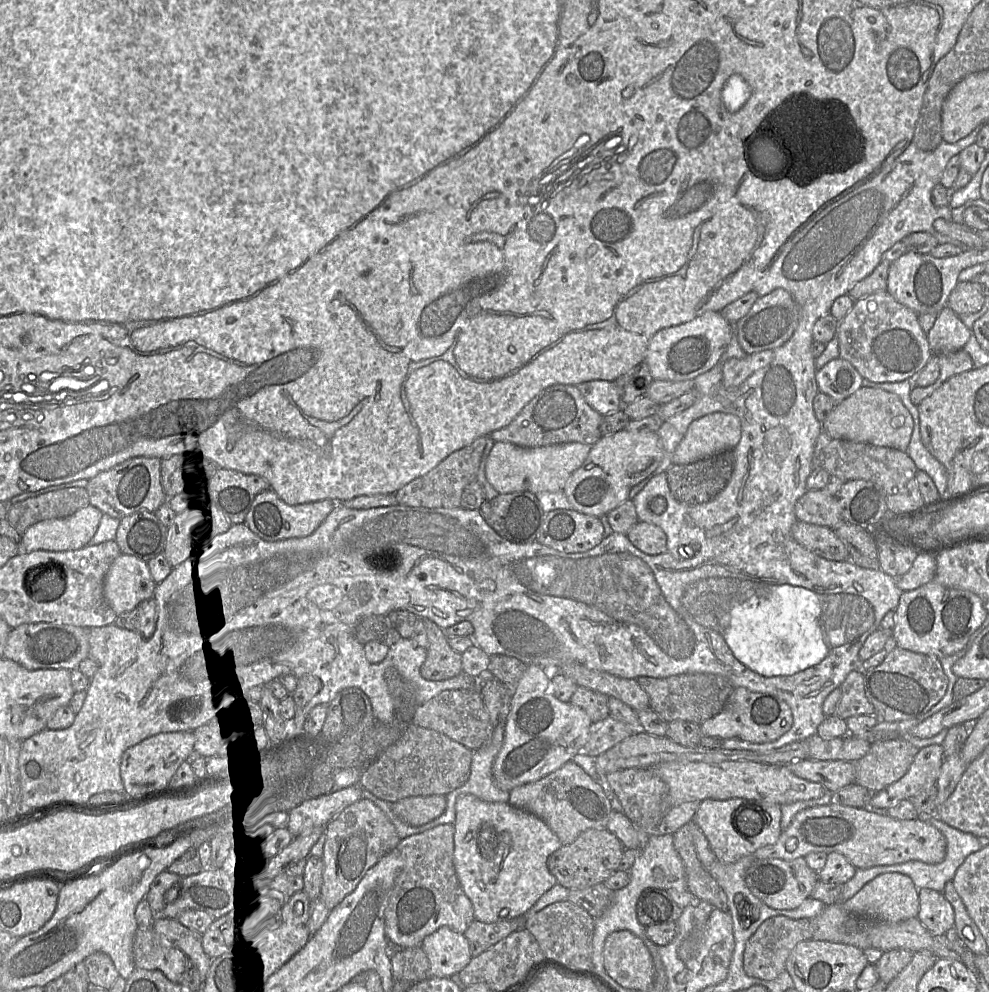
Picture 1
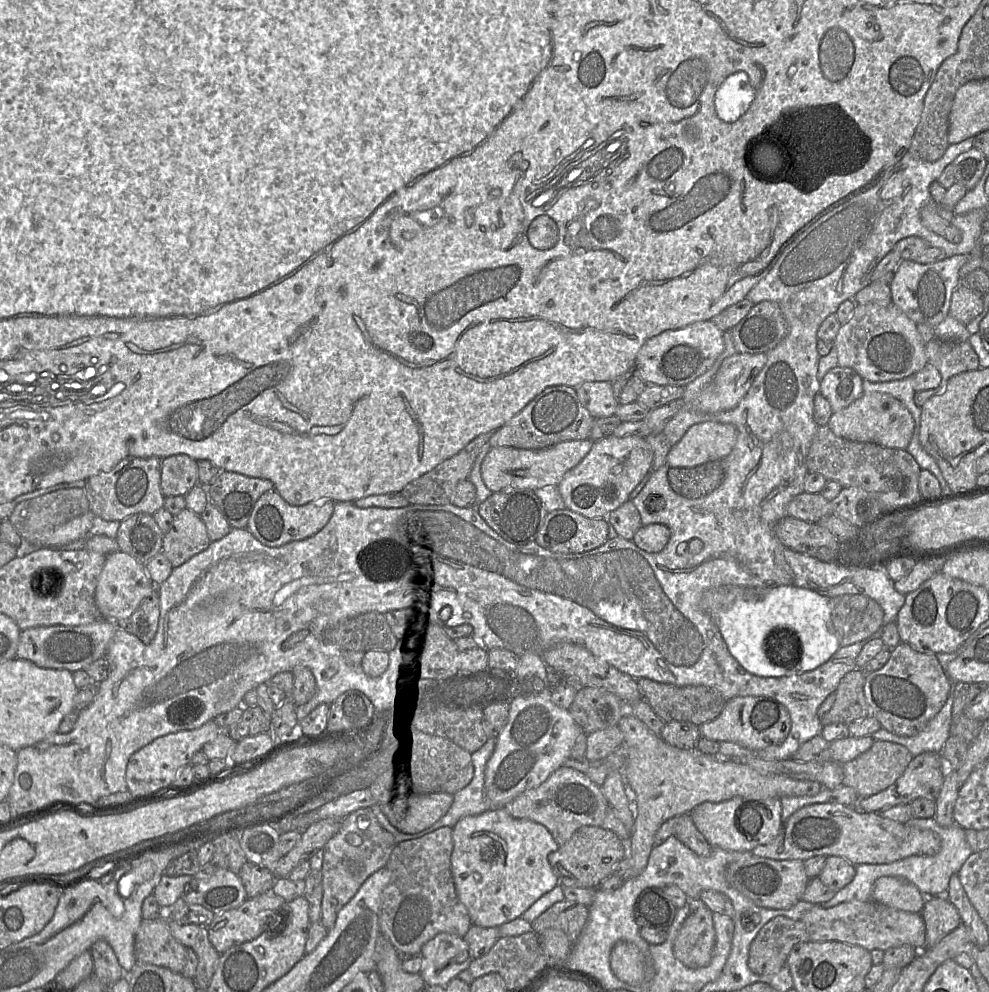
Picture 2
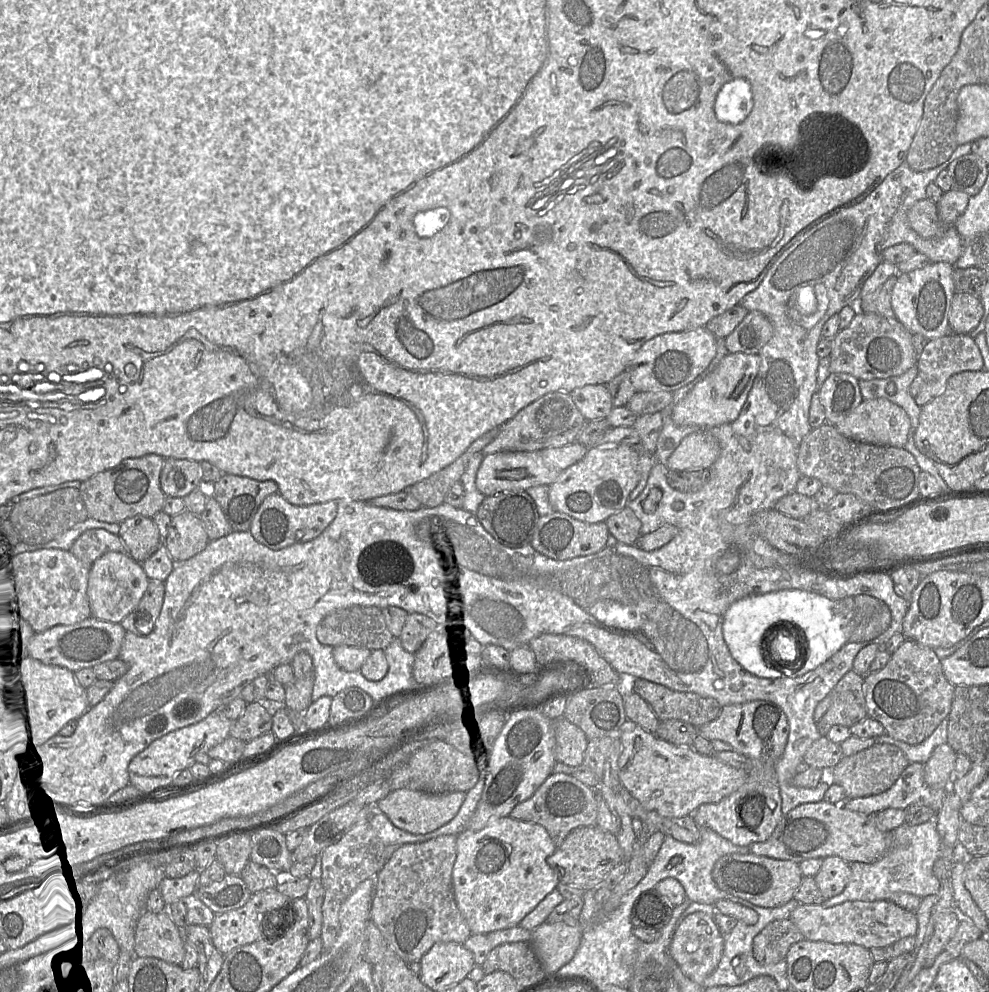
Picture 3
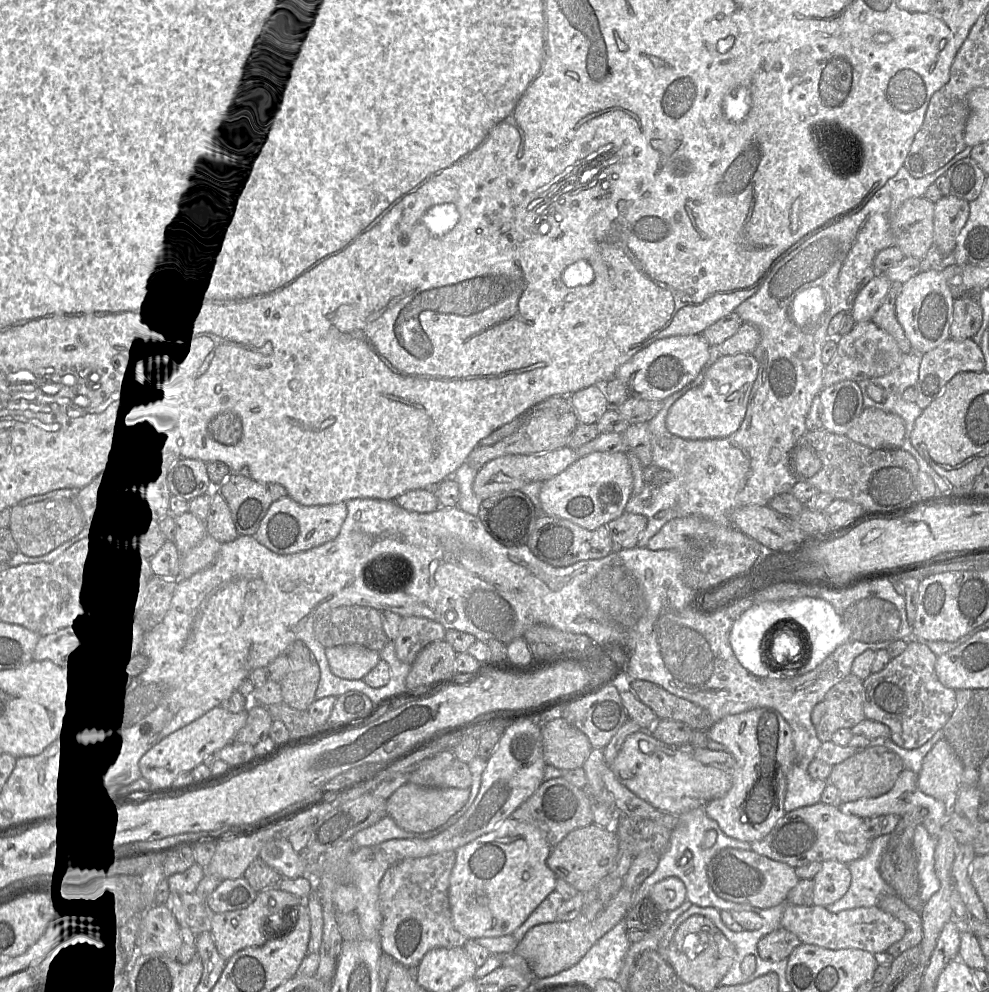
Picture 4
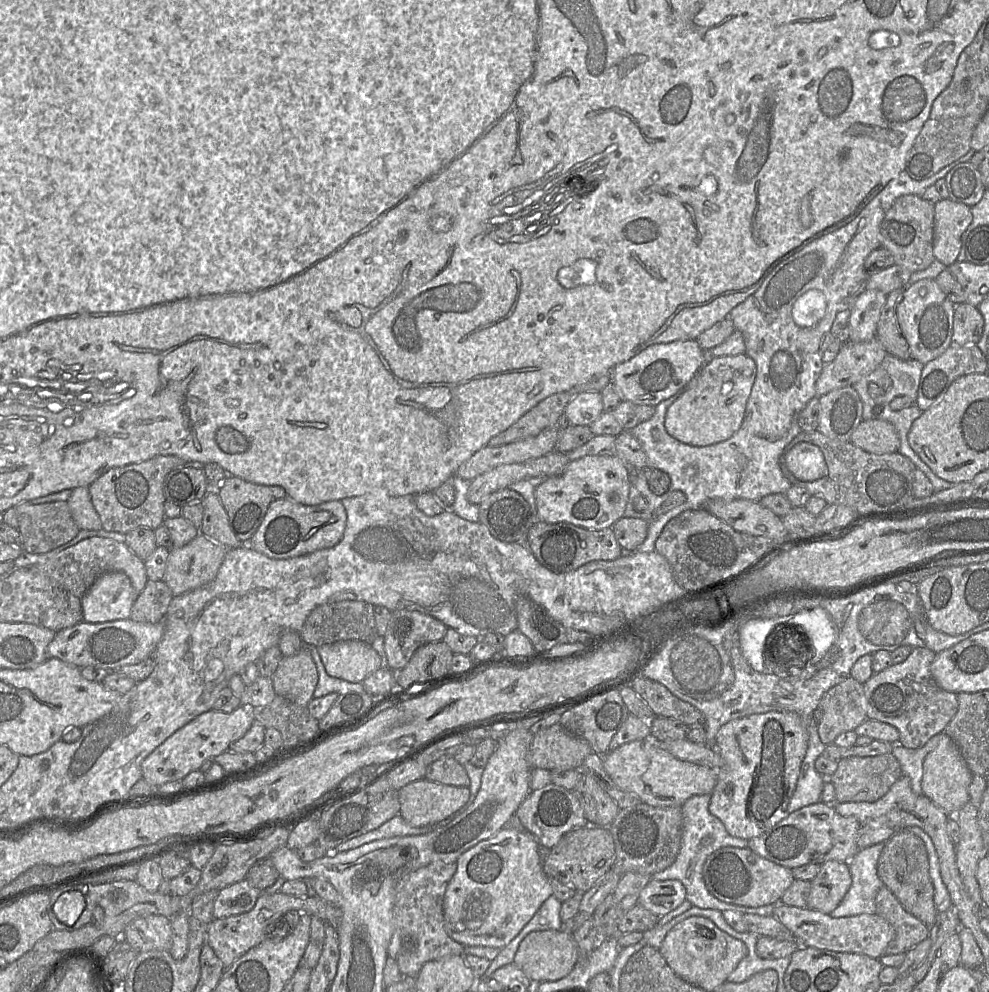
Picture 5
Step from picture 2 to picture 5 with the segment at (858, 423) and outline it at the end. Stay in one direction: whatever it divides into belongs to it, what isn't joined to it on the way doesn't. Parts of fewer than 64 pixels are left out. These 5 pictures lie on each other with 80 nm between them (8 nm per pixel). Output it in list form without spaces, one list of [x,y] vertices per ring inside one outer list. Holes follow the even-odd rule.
[[[880,419],[862,420],[850,441],[862,450],[877,455],[897,452],[900,445],[895,427]]]

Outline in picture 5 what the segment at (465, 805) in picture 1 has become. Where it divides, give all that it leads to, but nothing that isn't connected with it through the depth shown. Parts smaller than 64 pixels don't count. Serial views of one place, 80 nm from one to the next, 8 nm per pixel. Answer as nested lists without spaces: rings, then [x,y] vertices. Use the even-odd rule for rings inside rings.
[[[505,826],[504,828],[502,828],[496,835],[494,835],[493,837],[487,839],[487,840],[483,840],[481,842],[479,842],[478,844],[476,844],[475,846],[473,846],[472,848],[470,848],[469,850],[467,850],[466,852],[464,852],[462,855],[460,855],[460,857],[458,858],[456,864],[457,864],[457,869],[456,872],[454,874],[454,876],[452,877],[451,881],[448,884],[448,887],[446,889],[446,892],[444,894],[444,902],[443,902],[443,909],[444,909],[444,928],[446,933],[456,942],[459,942],[460,944],[462,944],[465,947],[471,947],[471,946],[489,946],[489,947],[495,947],[498,949],[503,949],[505,946],[507,946],[511,940],[513,938],[515,938],[519,932],[524,928],[524,926],[533,918],[533,916],[535,915],[535,913],[538,911],[538,909],[540,908],[540,906],[543,904],[543,902],[548,899],[551,895],[553,895],[553,889],[552,886],[548,880],[548,876],[545,874],[544,870],[543,870],[543,864],[544,864],[544,850],[549,850],[549,849],[542,849],[538,840],[531,834],[531,833],[522,833],[519,832],[513,828],[507,827]]]

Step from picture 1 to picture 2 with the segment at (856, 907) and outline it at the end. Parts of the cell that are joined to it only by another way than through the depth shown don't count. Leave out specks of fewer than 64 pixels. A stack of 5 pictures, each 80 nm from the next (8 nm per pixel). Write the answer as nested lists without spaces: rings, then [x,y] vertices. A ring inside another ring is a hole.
[[[880,877],[873,886],[874,901],[906,912],[920,913],[926,898],[914,884],[900,877]]]

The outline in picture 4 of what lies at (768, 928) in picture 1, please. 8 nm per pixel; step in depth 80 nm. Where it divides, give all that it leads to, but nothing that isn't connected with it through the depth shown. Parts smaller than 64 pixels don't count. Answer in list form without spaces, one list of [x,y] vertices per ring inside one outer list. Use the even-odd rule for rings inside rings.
[[[779,927],[762,937],[757,949],[763,960],[777,962],[787,959],[800,944],[801,940],[794,933]]]

